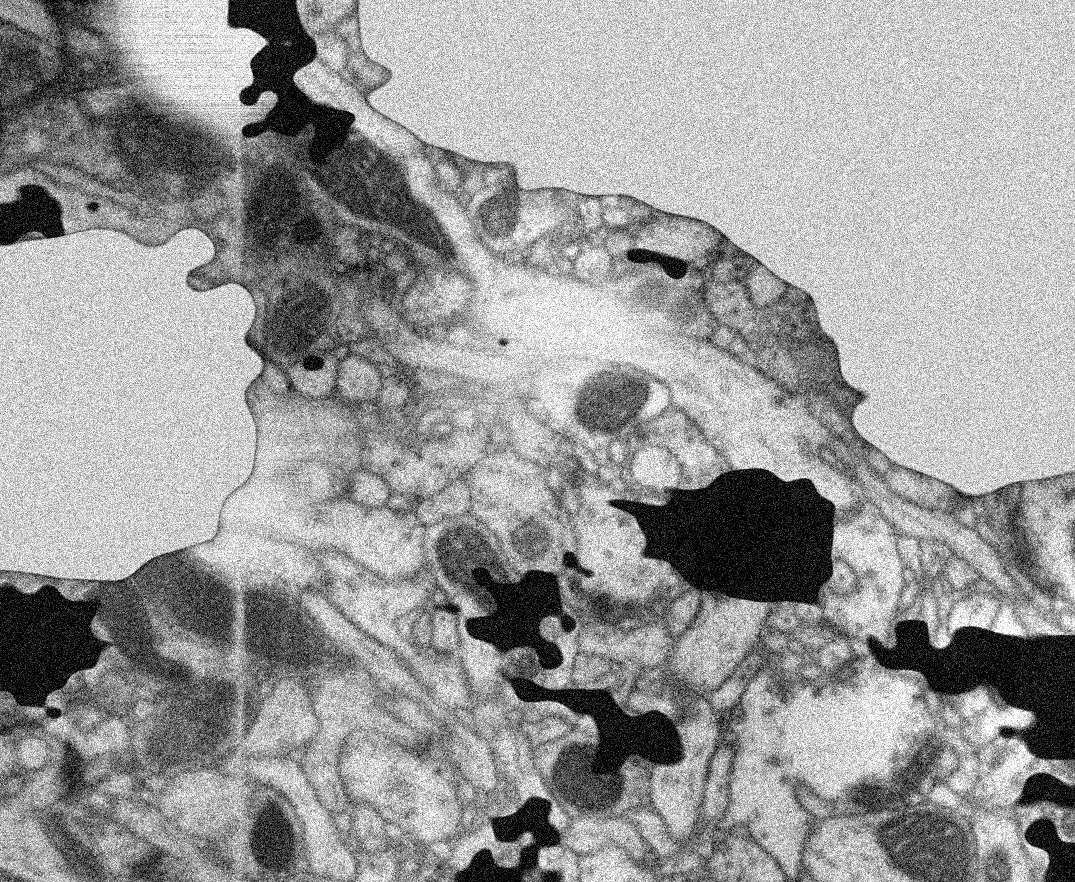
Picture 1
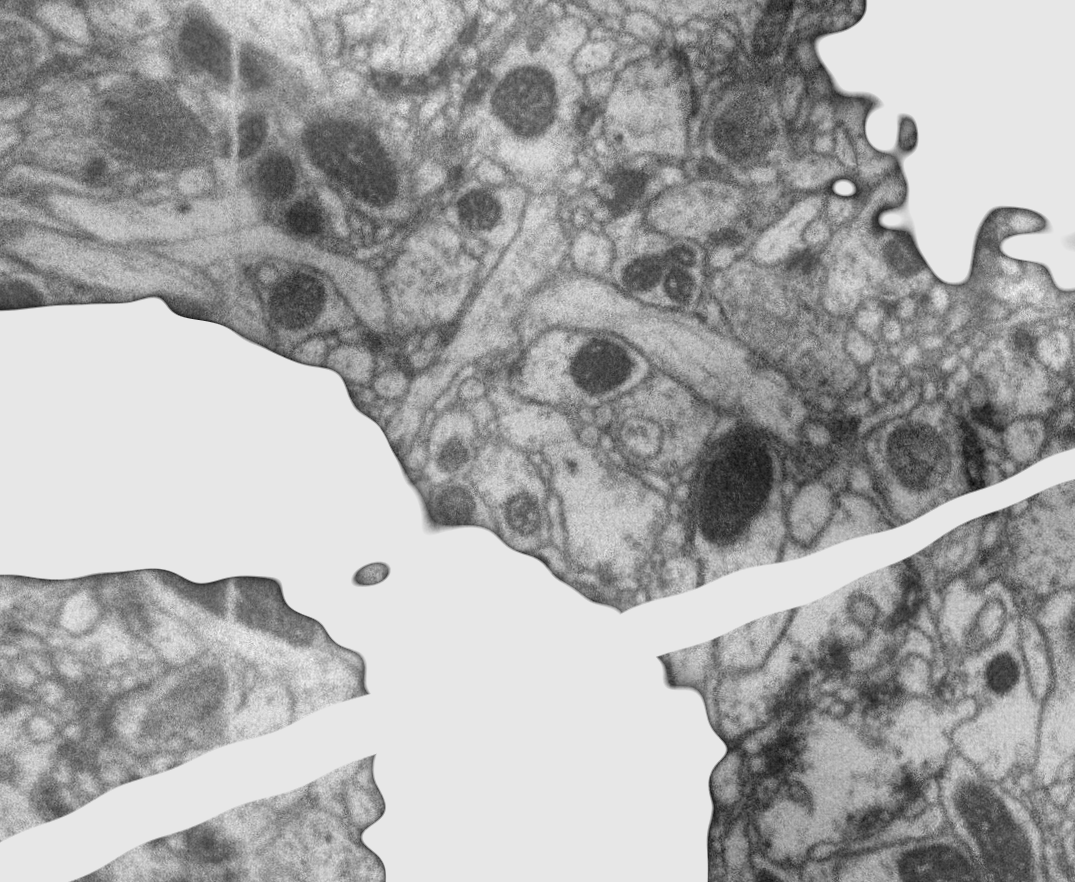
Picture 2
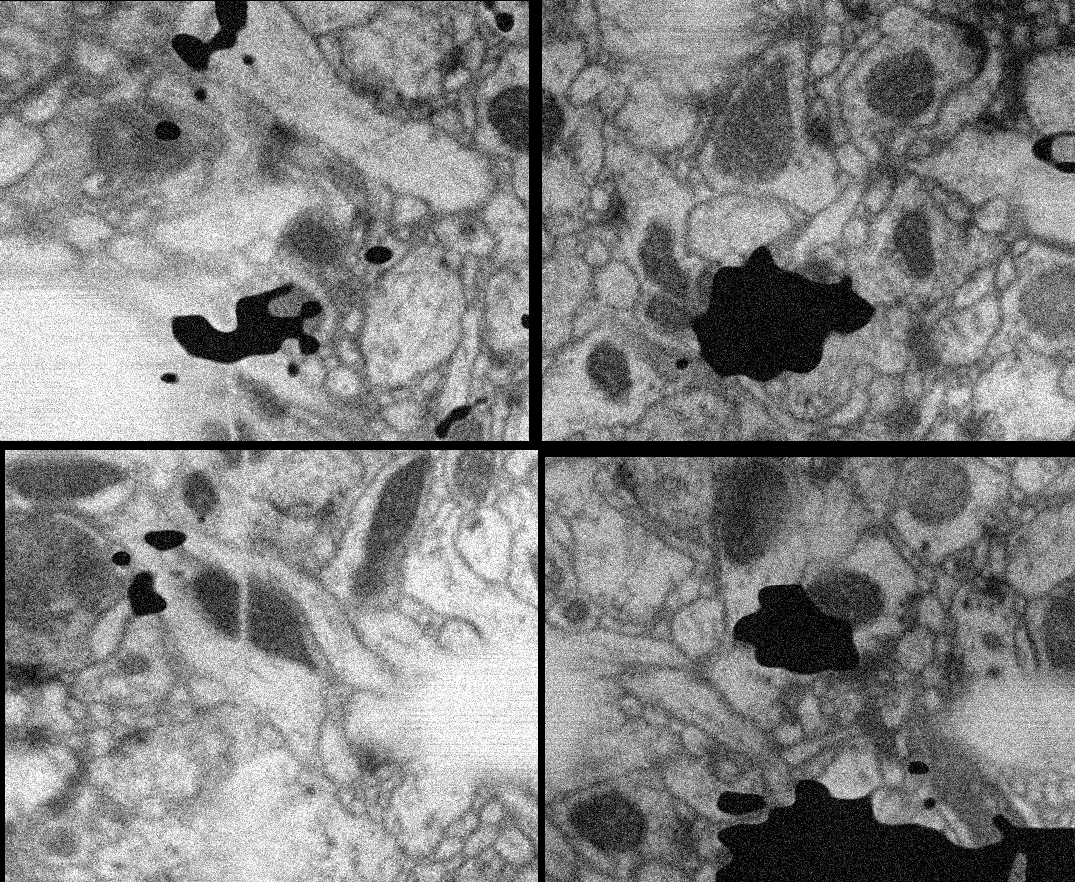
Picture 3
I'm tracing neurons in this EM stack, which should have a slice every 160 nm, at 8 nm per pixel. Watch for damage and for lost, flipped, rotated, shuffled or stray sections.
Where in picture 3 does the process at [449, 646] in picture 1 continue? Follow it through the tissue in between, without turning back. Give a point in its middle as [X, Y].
[462, 638]

